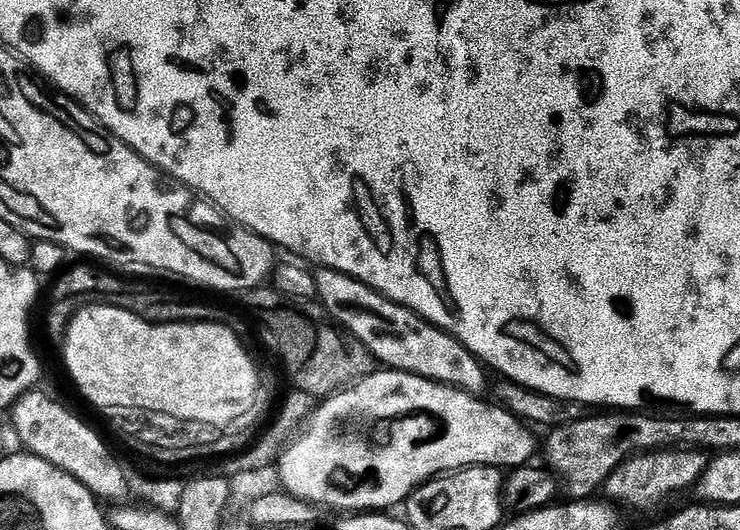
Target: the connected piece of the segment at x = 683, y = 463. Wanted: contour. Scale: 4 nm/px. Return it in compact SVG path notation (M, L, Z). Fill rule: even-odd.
M657 449L639 453L616 468L604 484L602 492L609 501L624 504L631 509L635 504L652 504L652 500L666 500L677 490L695 487L701 474L708 469L709 457L699 449Z

